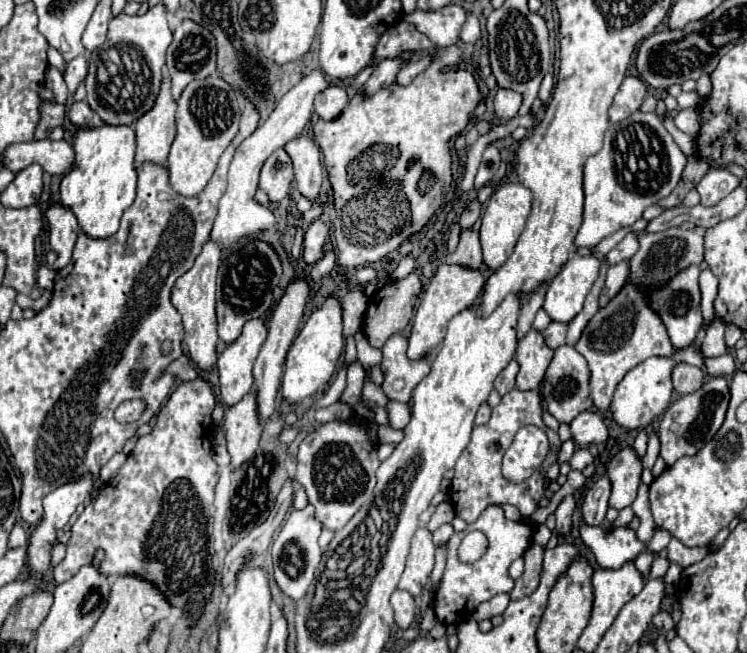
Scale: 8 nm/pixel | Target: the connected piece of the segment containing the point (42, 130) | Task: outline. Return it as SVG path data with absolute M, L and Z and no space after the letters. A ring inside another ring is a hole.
M46 103L42 107L42 119L36 127L36 139L46 139L54 127L60 127L66 115L66 107L58 103Z

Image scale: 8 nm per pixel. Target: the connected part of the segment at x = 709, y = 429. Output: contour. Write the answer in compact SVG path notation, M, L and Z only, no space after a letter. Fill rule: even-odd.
M710 377L698 391L682 395L676 399L664 413L658 429L658 437L662 443L660 457L666 465L674 465L684 455L696 455L720 429L726 417L730 401L730 383L726 377Z

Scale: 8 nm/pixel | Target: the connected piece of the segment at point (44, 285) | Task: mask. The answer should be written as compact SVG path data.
M42 265L37 271L37 285L42 290L53 290L56 272Z

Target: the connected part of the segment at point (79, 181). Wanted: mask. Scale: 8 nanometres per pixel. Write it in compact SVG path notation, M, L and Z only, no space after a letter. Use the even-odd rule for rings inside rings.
M98 127L78 129L74 135L76 167L62 177L60 203L70 209L82 233L92 239L108 239L118 231L122 213L132 205L136 197L136 169L134 151L136 139L132 127Z

